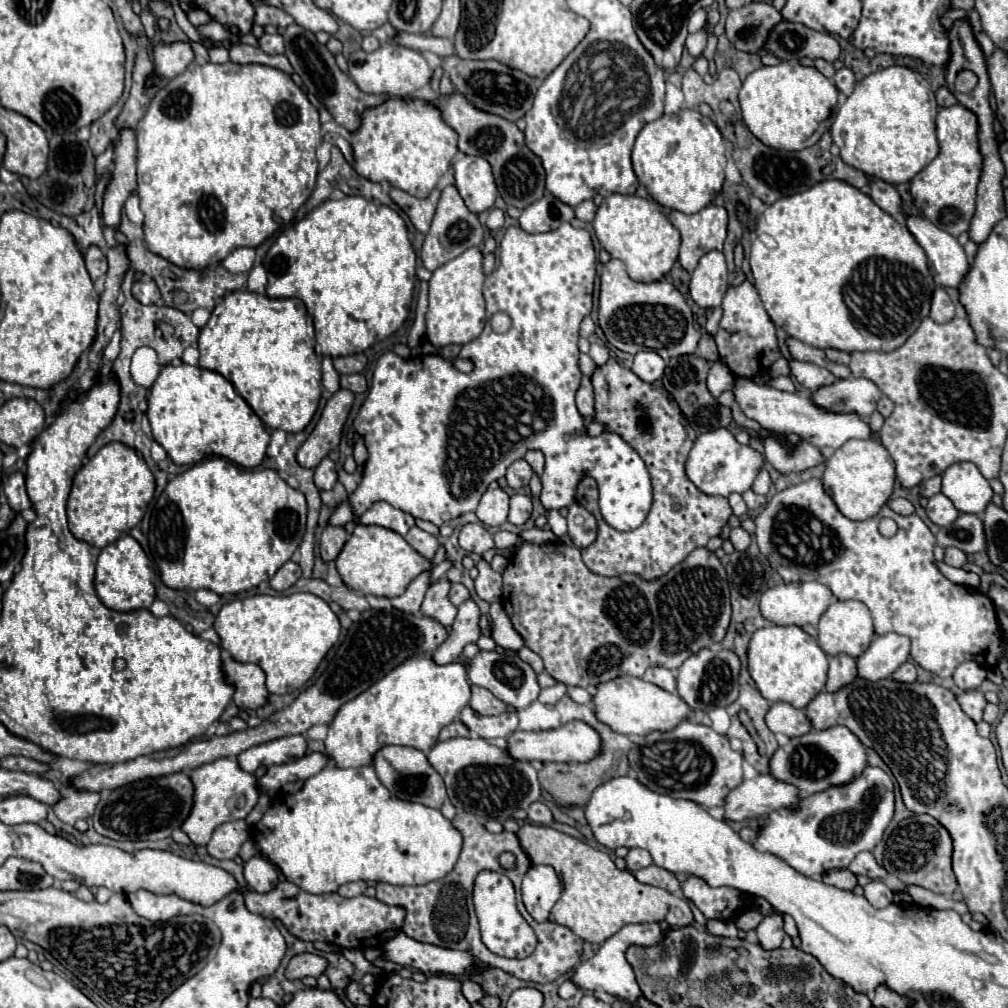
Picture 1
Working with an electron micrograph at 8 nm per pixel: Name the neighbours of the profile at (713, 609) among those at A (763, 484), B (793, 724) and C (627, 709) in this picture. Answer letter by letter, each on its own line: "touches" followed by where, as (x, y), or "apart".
A: apart
B: apart
C: touches (616, 677)

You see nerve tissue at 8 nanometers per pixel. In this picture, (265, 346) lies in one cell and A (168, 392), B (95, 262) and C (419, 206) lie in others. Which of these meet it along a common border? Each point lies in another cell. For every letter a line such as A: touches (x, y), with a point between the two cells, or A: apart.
A: touches (238, 393)
B: apart
C: apart

